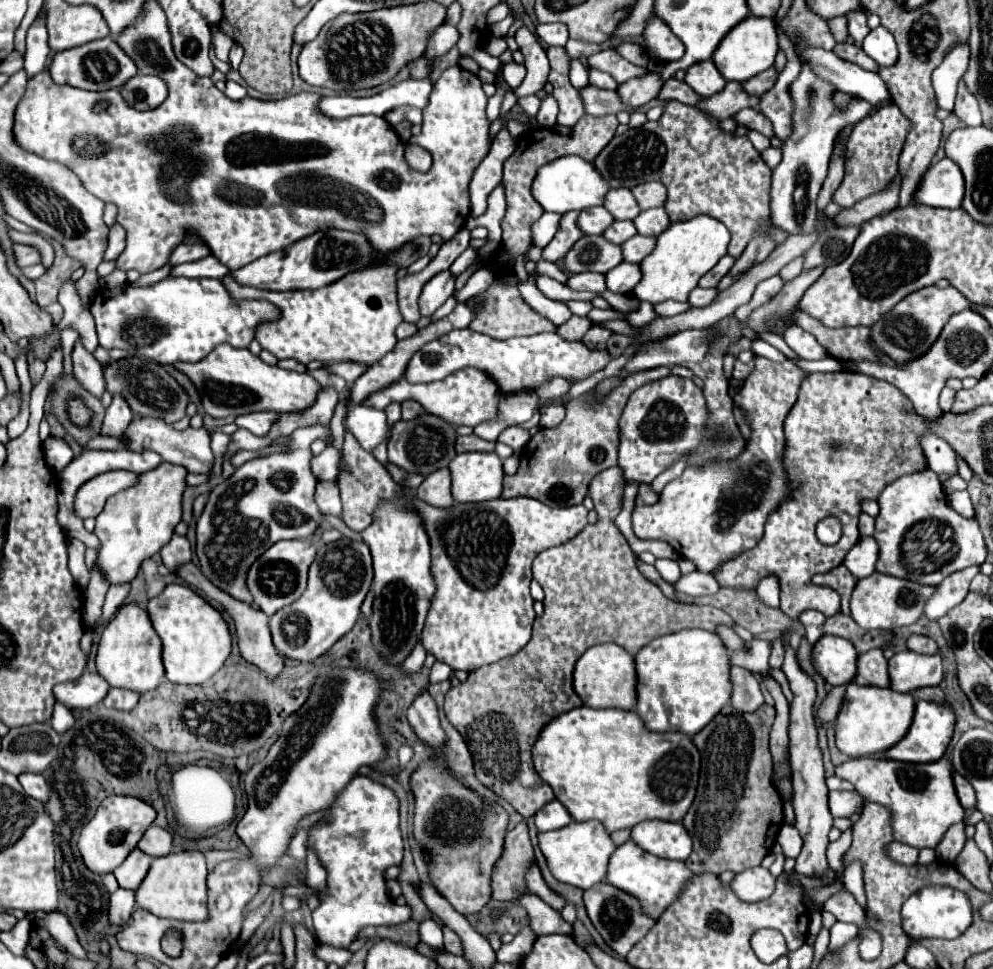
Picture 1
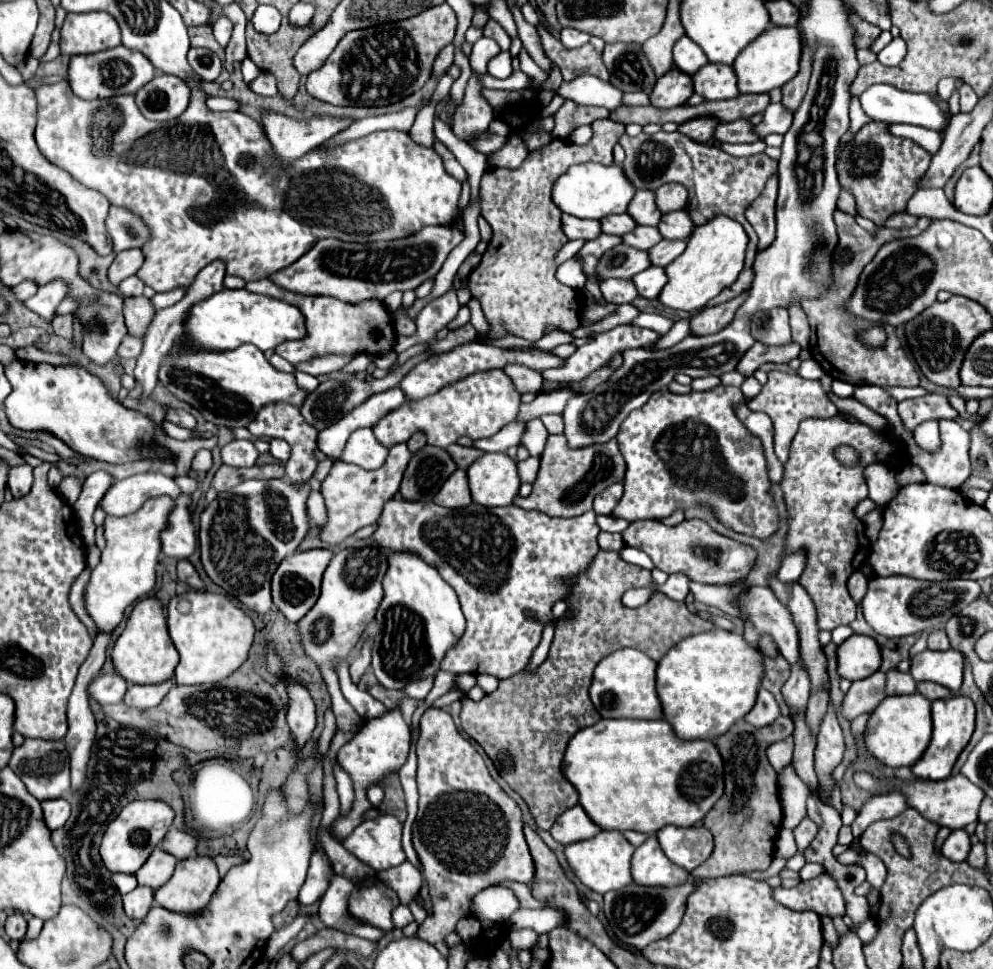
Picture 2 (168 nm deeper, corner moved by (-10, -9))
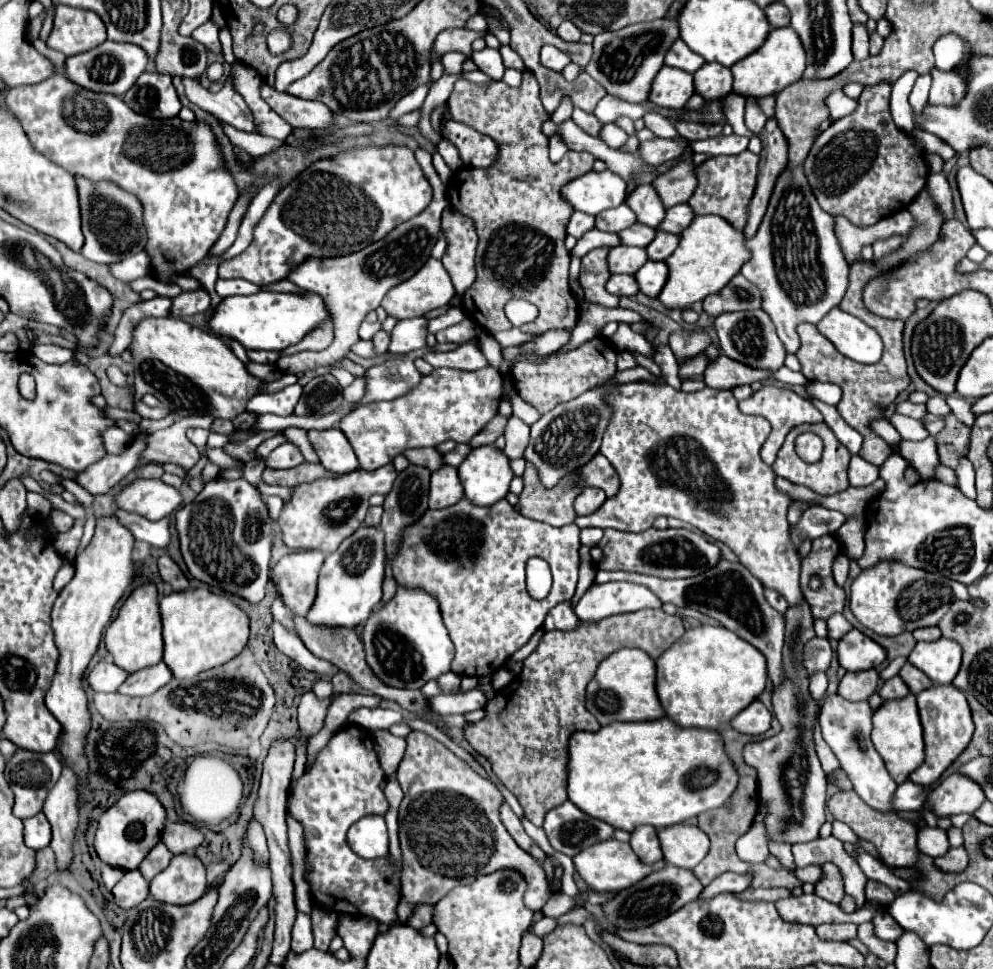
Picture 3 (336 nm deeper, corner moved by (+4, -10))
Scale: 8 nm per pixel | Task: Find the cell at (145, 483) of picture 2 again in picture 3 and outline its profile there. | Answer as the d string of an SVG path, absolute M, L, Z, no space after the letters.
M137 478L115 494L115 504L119 510L135 512L149 520L159 520L173 514L181 502L183 498L179 490L153 478Z

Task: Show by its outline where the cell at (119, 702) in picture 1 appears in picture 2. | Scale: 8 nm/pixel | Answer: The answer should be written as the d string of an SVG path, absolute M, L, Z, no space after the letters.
M163 681L163 683L155 683L155 685L129 685L123 701L129 707L149 709L149 707L159 705L171 687L173 687L173 681Z

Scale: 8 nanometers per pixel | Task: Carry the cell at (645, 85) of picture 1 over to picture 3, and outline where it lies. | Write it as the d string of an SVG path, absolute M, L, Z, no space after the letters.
M663 66L651 84L649 102L661 108L679 110L685 106L693 92L693 76L689 72Z

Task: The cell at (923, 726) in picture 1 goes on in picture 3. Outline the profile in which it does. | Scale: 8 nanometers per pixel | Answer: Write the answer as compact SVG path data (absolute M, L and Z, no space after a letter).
M953 684L949 686L931 686L917 694L917 706L921 714L921 724L923 724L923 738L925 738L925 762L919 766L915 772L911 772L909 780L917 782L921 786L933 784L945 768L965 750L965 746L971 740L973 734L973 720L971 720L971 710L967 704L965 694L955 688Z

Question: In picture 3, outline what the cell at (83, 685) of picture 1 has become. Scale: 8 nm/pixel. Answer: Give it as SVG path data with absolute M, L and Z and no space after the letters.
M99 662L87 676L89 686L95 692L117 692L117 688L125 682L127 674L117 668L113 662Z

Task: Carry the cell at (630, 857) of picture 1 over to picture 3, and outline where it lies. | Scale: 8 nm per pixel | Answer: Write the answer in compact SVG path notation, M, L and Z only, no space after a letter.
M639 826L637 830L633 830L629 844L643 864L655 864L663 858L657 840L657 830L653 826Z

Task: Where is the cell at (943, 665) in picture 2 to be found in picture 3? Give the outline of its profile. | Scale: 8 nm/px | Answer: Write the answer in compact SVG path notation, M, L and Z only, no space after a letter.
M939 638L937 642L917 642L907 660L925 672L935 684L951 684L961 666L961 648L949 638Z

